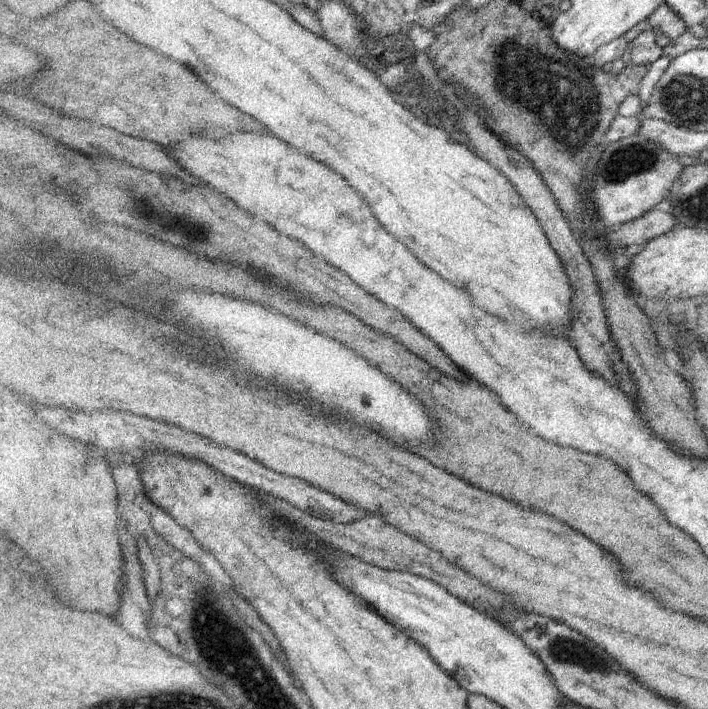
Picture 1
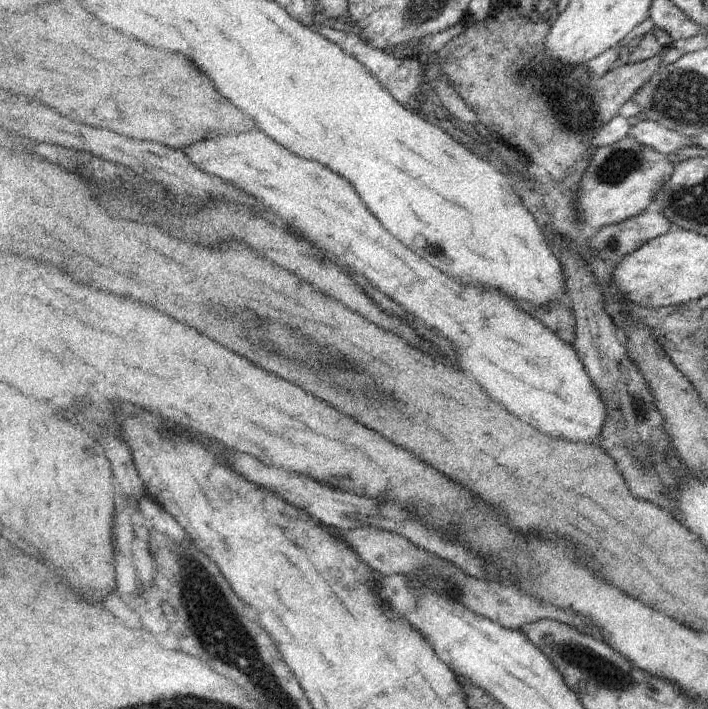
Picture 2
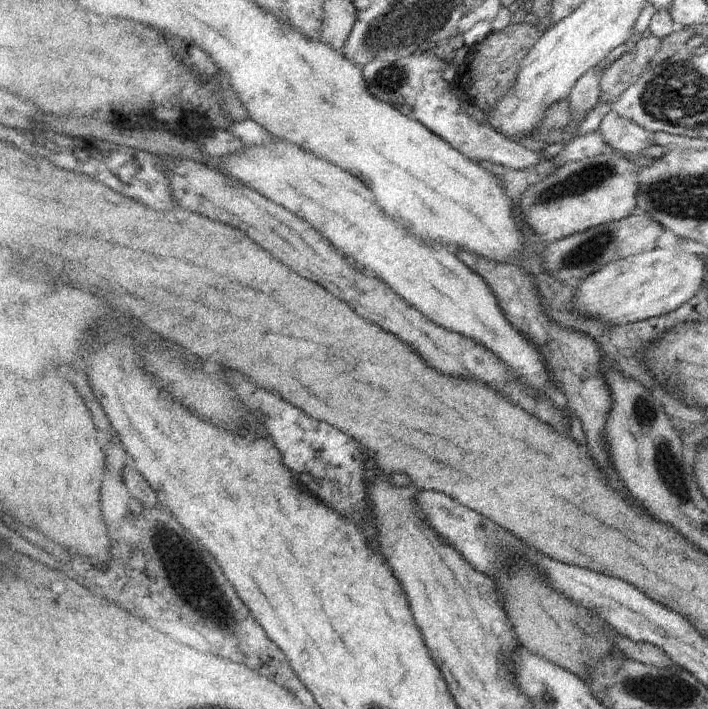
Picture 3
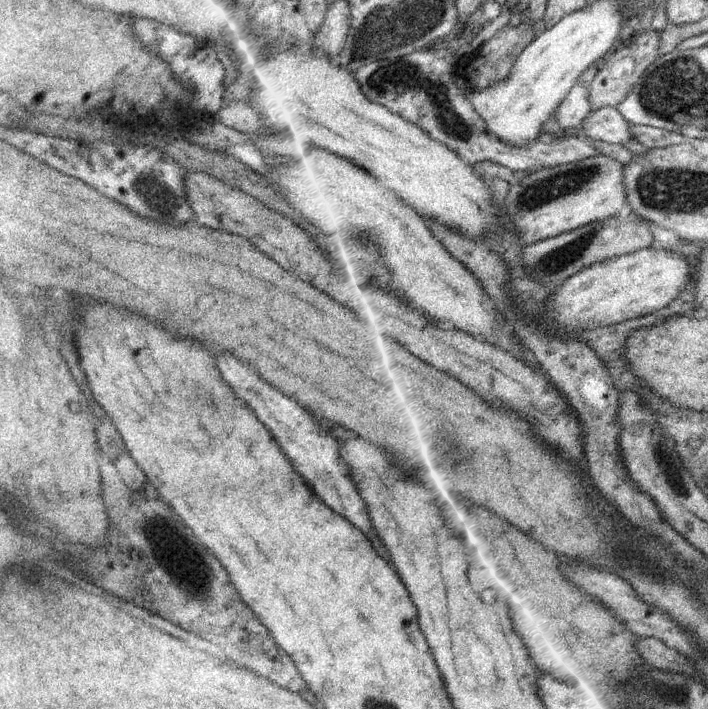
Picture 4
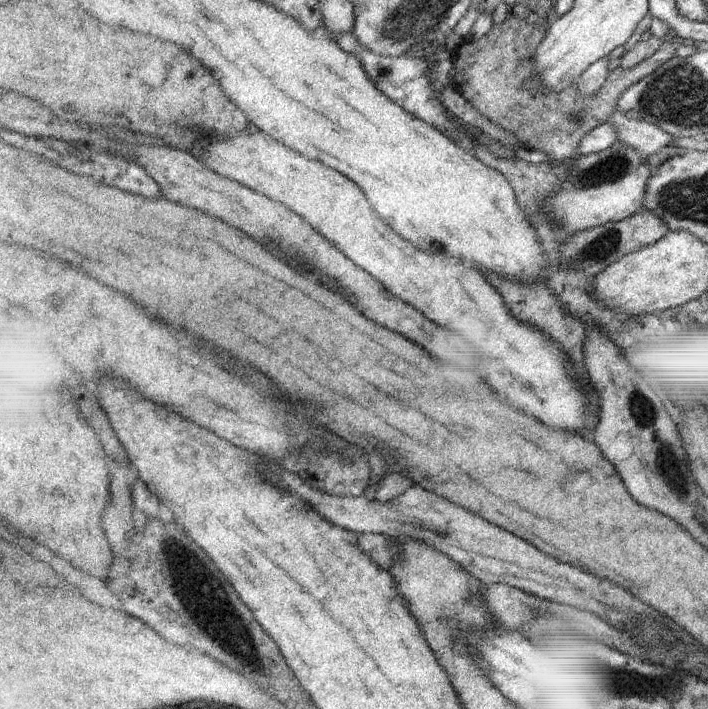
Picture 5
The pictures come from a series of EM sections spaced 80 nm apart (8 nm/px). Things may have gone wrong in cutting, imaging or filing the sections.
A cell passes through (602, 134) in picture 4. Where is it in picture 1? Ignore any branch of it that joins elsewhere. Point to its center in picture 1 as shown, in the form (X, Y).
(684, 142)

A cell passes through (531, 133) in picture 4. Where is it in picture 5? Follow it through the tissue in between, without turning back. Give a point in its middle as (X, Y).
(609, 5)

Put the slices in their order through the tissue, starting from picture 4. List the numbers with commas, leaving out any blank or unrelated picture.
4, 3, 5, 2, 1

